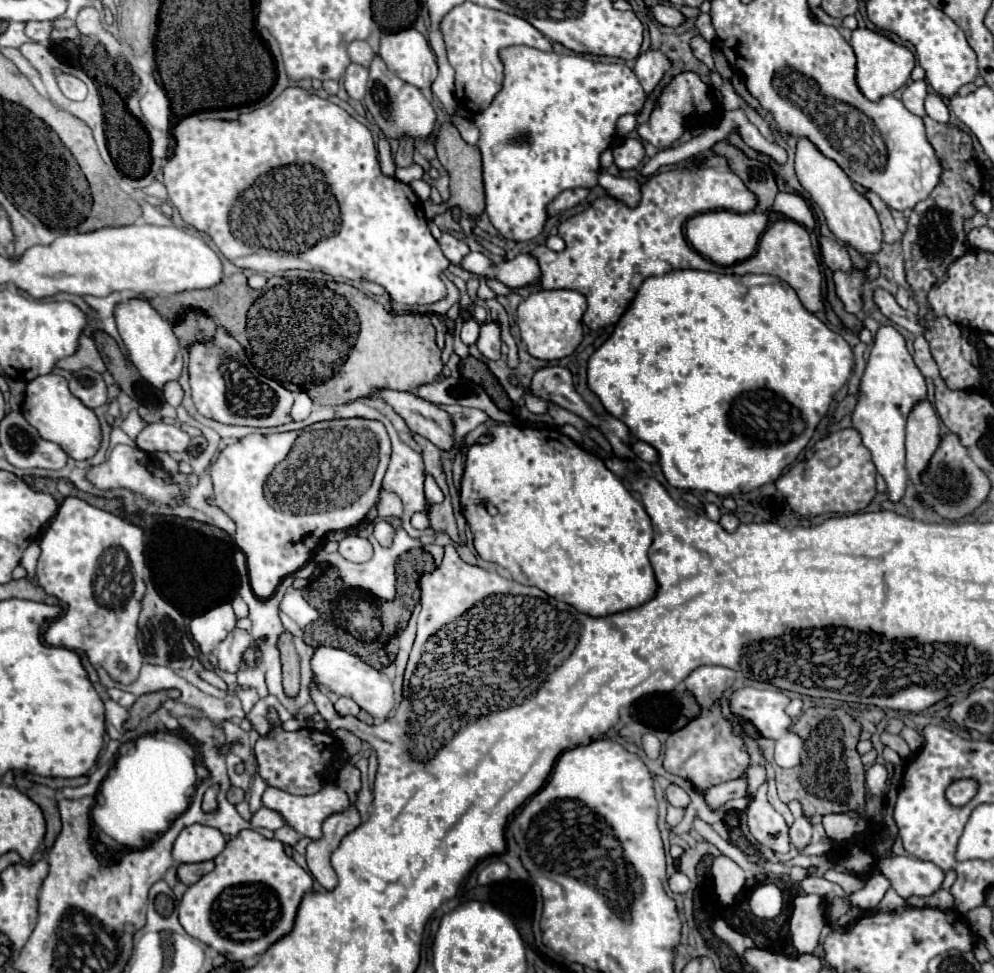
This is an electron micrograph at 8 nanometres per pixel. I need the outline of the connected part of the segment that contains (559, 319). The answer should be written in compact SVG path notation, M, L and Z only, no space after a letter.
M536 290L518 306L520 338L528 346L528 352L540 360L560 360L570 356L582 342L582 314L586 300L576 290Z

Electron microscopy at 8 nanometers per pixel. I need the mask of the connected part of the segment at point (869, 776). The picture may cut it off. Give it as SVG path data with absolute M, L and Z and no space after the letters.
M874 762L868 770L866 770L866 790L868 790L868 798L884 798L884 788L886 788L886 780L888 780L888 772L884 764Z

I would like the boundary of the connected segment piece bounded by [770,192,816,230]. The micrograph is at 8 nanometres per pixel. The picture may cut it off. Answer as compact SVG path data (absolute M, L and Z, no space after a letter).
M780 192L774 200L774 206L770 208L774 214L782 214L784 218L790 218L798 224L804 224L806 228L814 230L816 228L816 218L808 206L808 202L796 194L796 192Z

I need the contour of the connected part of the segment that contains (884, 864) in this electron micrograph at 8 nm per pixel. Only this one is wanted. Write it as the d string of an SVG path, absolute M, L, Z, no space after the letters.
M890 856L880 862L880 872L884 872L892 888L902 896L932 896L940 890L944 882L944 870L934 862L906 858L906 856Z

